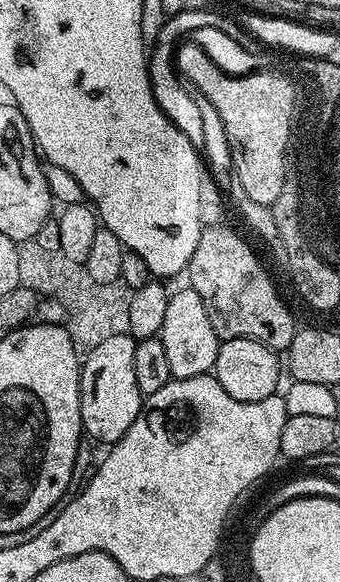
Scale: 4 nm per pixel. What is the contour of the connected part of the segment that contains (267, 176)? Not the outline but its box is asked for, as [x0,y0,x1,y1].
[175,41,291,208]

